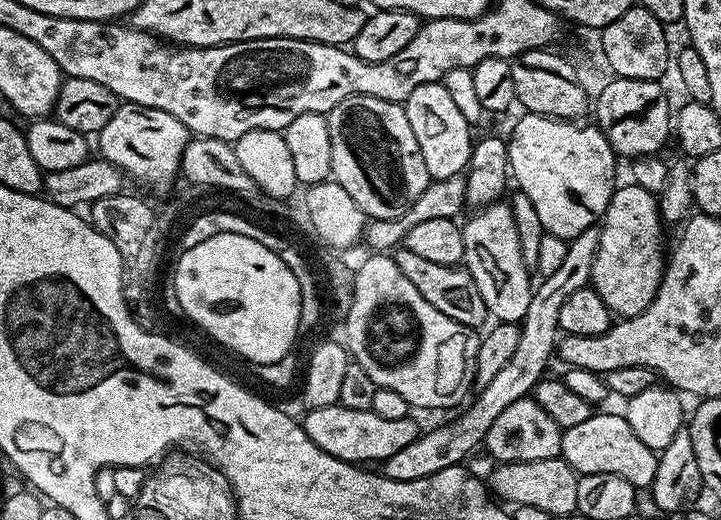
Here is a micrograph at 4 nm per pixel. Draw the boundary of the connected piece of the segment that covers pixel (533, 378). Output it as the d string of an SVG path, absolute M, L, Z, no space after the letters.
M599 227L582 230L572 240L568 241L566 259L562 261L562 267L543 280L533 289L530 305L524 319L521 320L520 334L517 349L514 355L502 370L494 376L490 386L479 389L478 395L472 406L450 424L428 429L417 436L415 442L410 443L405 449L398 450L383 461L382 474L394 481L413 481L417 478L429 477L438 470L448 469L452 465L461 465L464 458L477 446L483 443L495 418L506 410L512 402L525 399L534 389L537 382L543 379L548 362L554 356L556 345L560 336L558 322L559 311L562 304L575 290L589 287L592 279L592 267L594 258L598 252Z

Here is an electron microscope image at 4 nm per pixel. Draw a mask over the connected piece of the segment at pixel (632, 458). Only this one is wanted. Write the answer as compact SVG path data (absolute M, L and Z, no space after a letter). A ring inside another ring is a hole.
M597 411L579 426L563 429L560 456L580 476L586 474L618 474L637 490L651 489L654 474L658 474L659 455L634 430L622 414Z

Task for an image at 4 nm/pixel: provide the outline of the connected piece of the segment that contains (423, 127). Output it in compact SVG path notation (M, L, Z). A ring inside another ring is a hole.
M443 83L418 86L418 90L410 94L410 98L404 101L402 107L406 118L410 118L414 138L418 138L418 150L422 150L422 162L426 162L429 177L441 180L461 175L467 169L472 153L473 129L468 120L462 118L458 106L454 106L454 98L446 94Z

